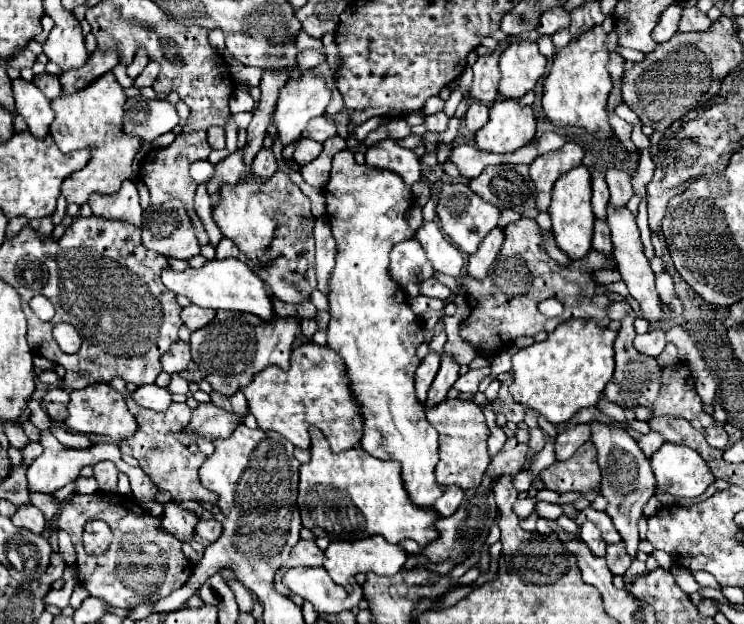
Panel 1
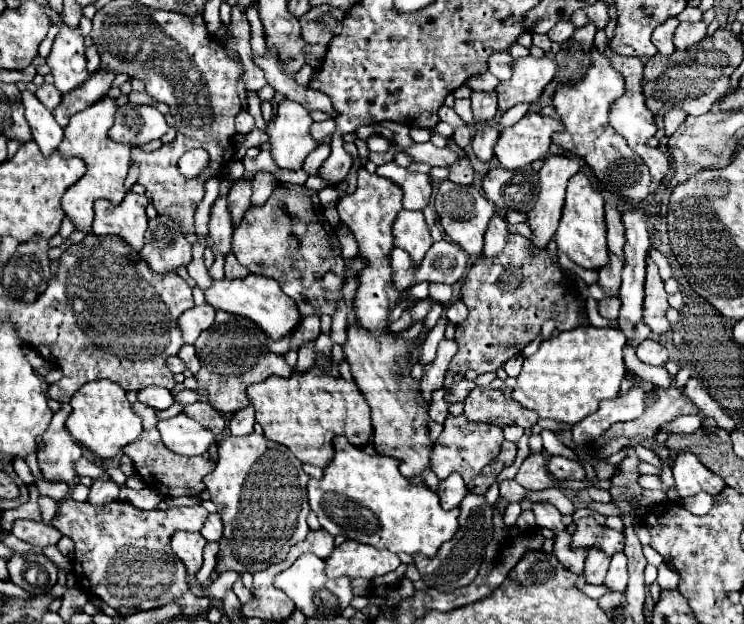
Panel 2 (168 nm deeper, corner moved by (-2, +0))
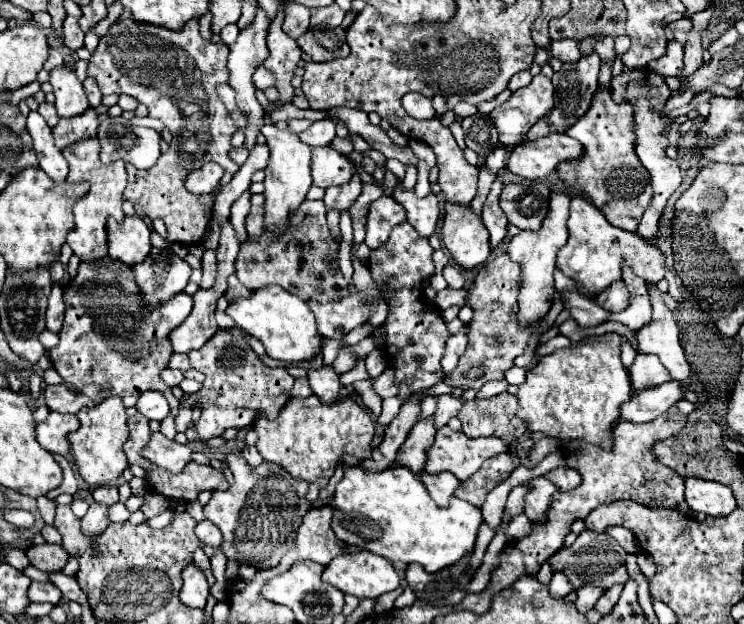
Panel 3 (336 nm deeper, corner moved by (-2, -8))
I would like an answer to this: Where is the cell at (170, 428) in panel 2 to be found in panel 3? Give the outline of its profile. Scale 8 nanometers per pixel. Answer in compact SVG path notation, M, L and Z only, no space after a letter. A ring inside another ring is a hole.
M161 431L151 433L149 445L143 449L143 457L147 457L151 463L171 471L179 473L183 467L191 461L193 449L187 443L177 443L175 439L167 439Z

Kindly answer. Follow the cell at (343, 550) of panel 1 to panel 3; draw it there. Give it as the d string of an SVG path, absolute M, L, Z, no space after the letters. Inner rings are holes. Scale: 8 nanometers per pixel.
M357 551L357 553L349 553L349 555L339 555L335 557L323 571L323 581L337 587L343 593L351 593L359 599L371 597L377 599L381 593L393 591L399 587L399 575L393 569L391 561L383 559L381 555L375 555L371 551Z

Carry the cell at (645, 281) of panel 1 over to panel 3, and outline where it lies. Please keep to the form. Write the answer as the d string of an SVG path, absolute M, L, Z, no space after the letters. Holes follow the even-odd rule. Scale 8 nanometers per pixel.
M647 285L653 305L653 319L651 323L643 325L637 331L637 343L641 353L655 353L661 363L667 367L675 381L685 381L691 375L691 367L685 359L683 347L679 343L679 327L673 319L673 313L663 303L661 291L657 285Z

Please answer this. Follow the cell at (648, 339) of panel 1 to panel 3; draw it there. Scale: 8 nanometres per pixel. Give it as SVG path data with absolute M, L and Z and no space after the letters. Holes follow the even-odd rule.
M637 353L633 365L629 367L629 375L631 375L633 391L641 391L641 389L671 381L671 375L659 363L659 357L657 355L645 355L645 353Z

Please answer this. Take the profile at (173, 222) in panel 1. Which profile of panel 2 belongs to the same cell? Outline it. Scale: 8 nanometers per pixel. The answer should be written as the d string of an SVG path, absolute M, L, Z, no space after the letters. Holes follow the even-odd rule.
M157 217L149 221L145 233L145 247L141 249L141 259L149 263L155 273L175 271L191 261L191 245L179 231L179 225L167 217Z

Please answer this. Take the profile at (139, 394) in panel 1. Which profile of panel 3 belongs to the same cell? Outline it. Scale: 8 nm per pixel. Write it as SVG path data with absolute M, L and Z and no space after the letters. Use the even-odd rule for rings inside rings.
M145 391L137 401L137 409L147 419L155 419L155 421L163 421L169 415L167 399L161 393L155 393L155 391Z

